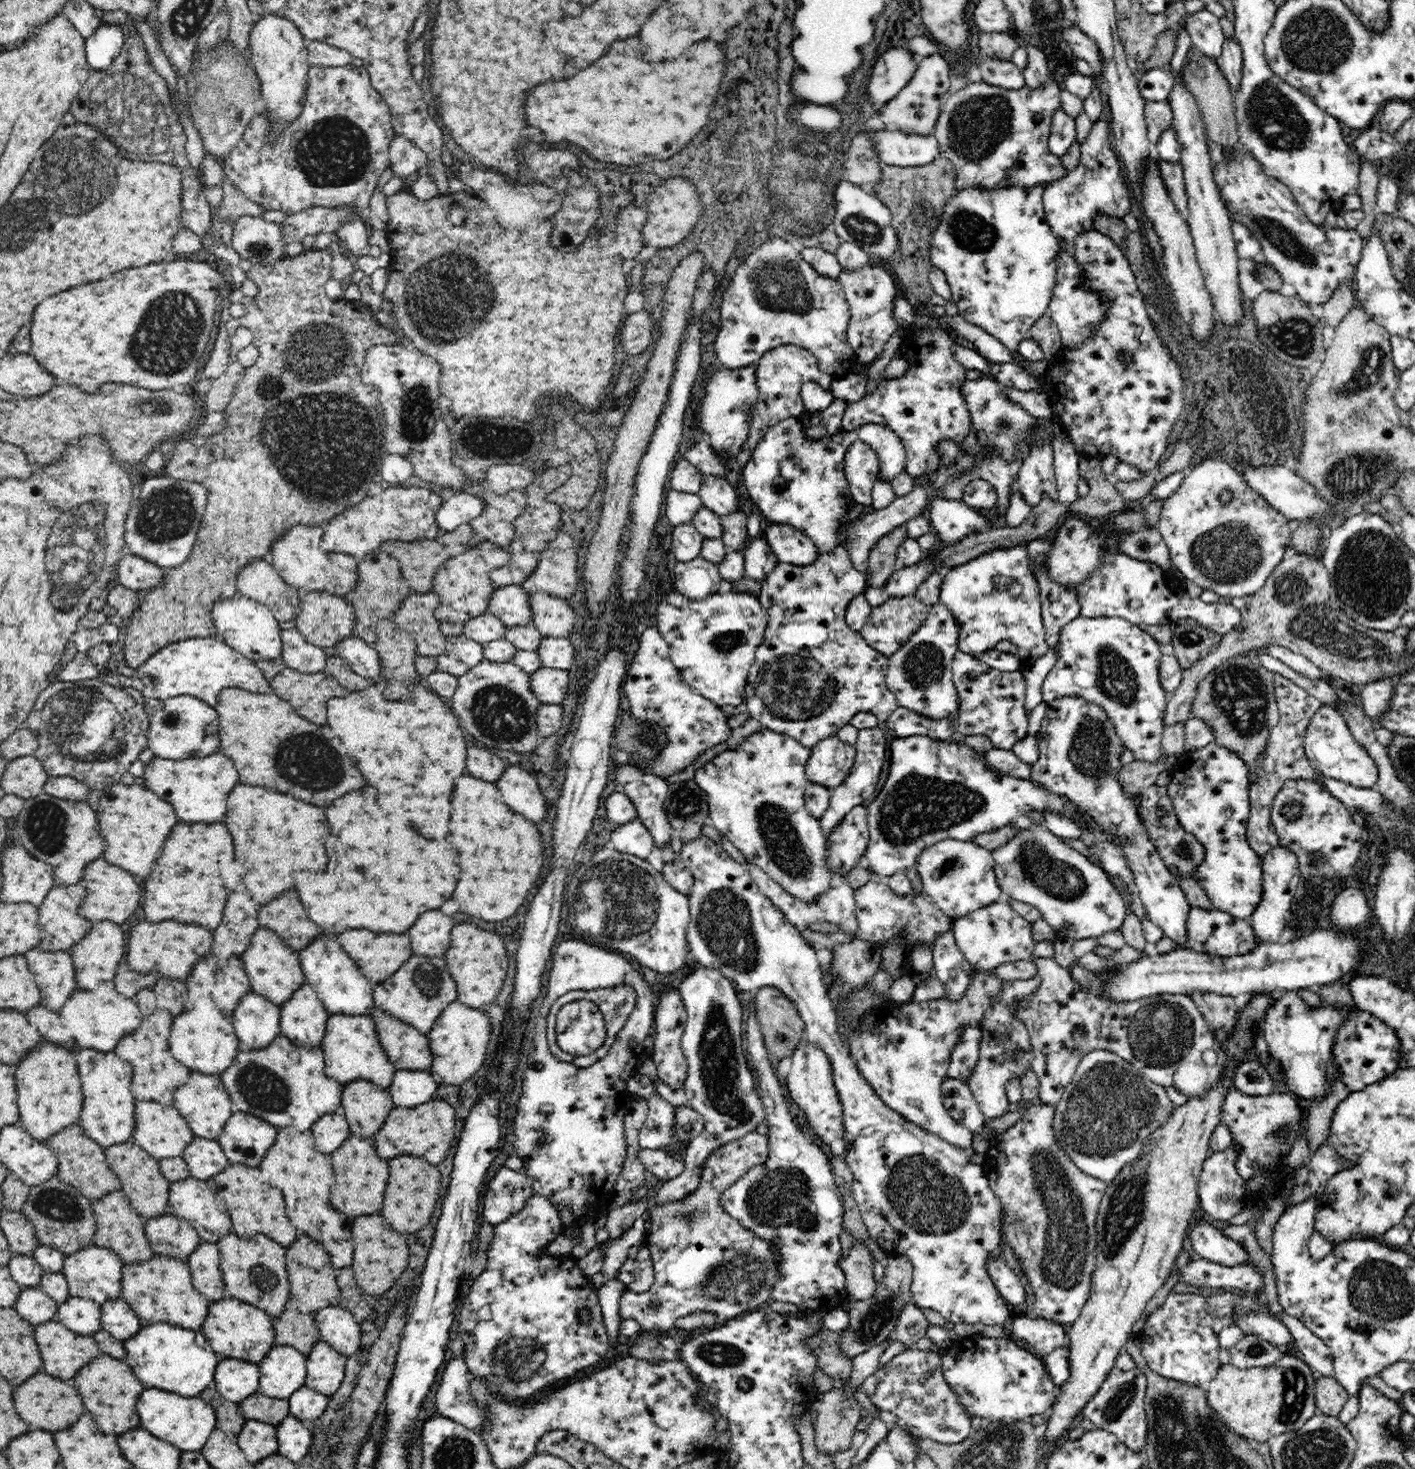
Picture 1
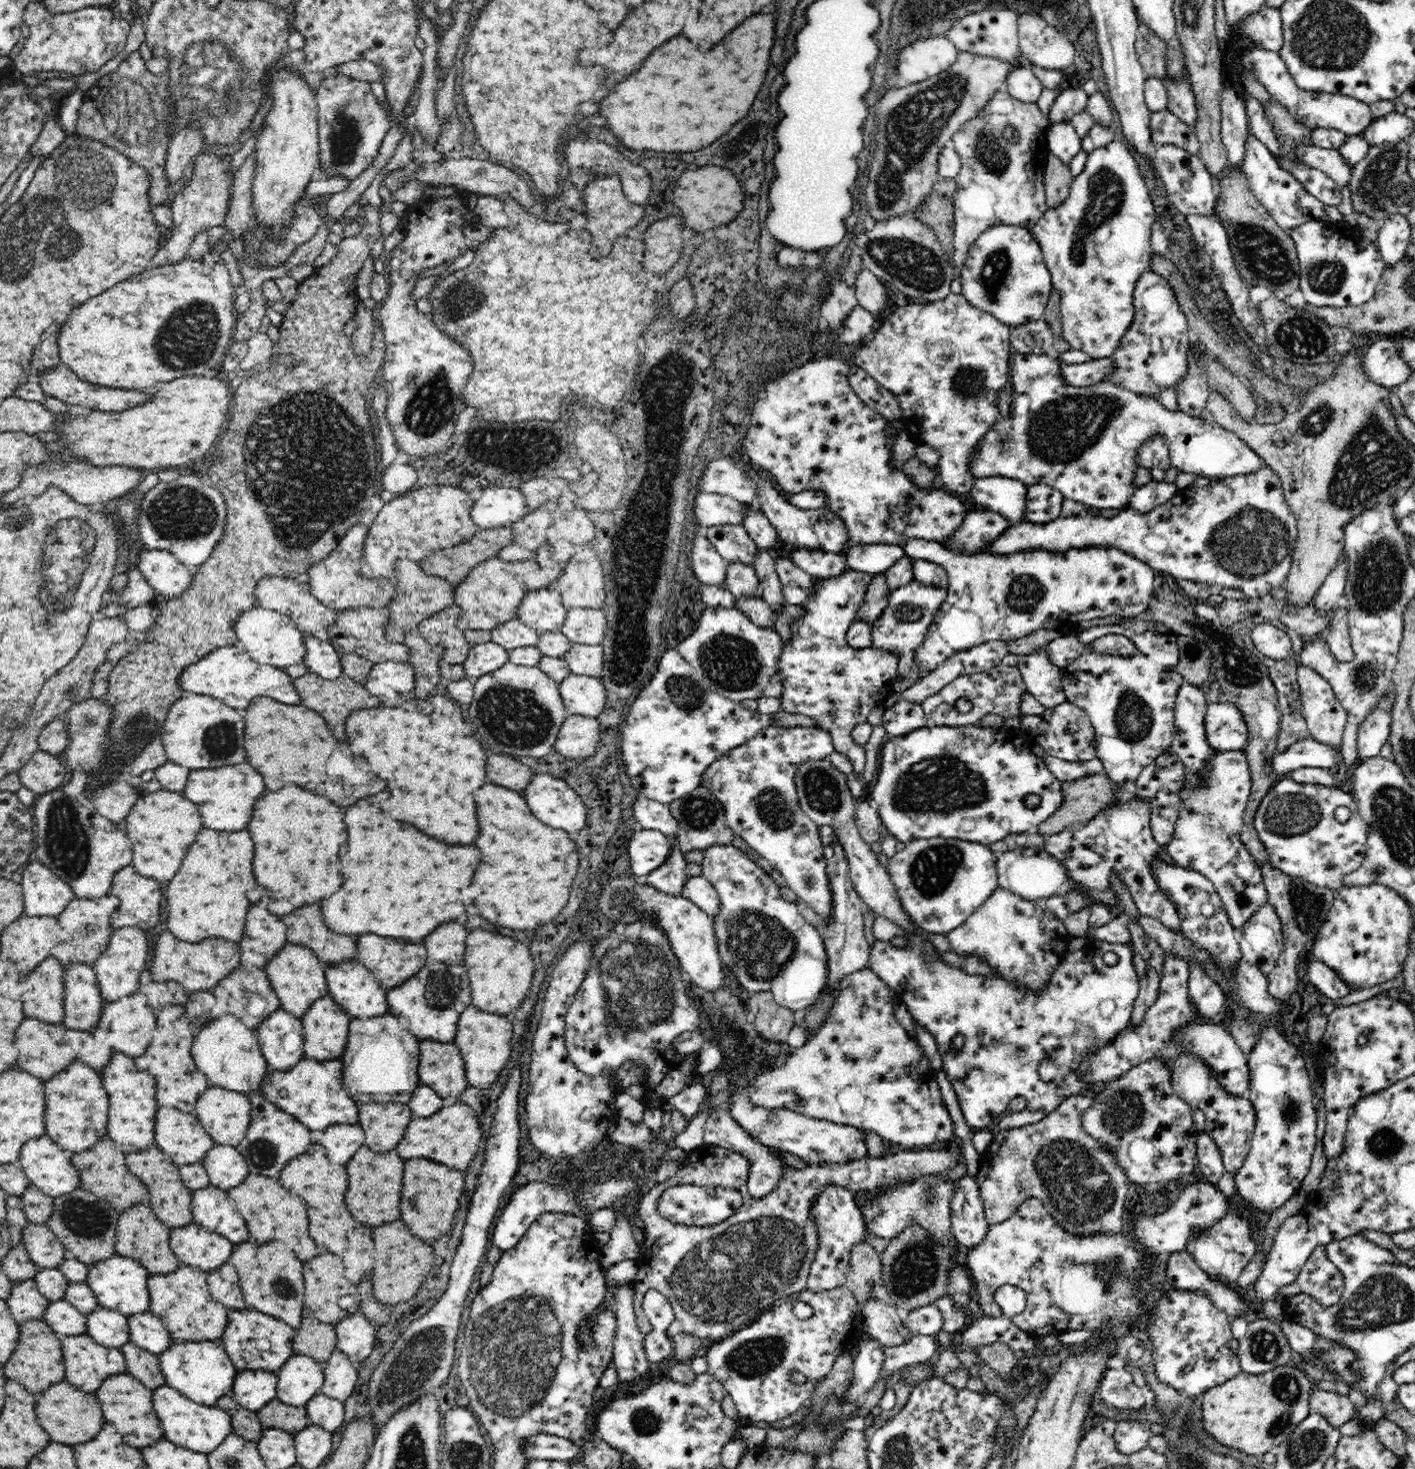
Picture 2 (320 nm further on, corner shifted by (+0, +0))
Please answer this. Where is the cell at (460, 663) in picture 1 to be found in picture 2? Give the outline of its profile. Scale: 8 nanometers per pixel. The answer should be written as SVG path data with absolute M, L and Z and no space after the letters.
M491 640L477 645L470 645L463 666L466 676L475 680L484 674L496 671L509 661L508 649Z

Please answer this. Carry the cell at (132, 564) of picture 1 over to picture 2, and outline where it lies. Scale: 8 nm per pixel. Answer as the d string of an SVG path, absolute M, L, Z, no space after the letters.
M146 550L139 555L136 568L154 588L157 598L180 596L190 587L193 569L183 565L166 550Z

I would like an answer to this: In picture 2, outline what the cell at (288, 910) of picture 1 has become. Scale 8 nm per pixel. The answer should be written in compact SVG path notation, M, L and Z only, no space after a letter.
M316 904L302 906L282 917L286 924L289 942L301 944L313 950L323 965L355 960L354 938L328 930L322 922L322 910Z

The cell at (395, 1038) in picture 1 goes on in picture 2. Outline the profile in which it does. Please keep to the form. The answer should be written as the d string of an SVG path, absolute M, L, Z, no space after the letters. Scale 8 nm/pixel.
M419 1040L418 1049L418 1080L421 1084L433 1088L442 1098L460 1096L469 1088L462 1053L454 1043Z

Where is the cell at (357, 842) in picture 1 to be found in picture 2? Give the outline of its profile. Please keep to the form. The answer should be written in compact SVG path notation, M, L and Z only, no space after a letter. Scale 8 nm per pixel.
M374 796L358 800L354 806L348 808L344 816L344 824L348 832L354 834L350 834L348 848L342 848L340 856L342 860L348 860L351 864L342 864L340 874L344 878L344 886L330 898L322 900L322 912L328 928L334 932L382 934L382 936L406 938L418 944L428 934L432 934L442 922L456 920L462 908L472 904L470 898L462 898L464 896L462 888L470 886L470 878L474 876L474 870L478 868L478 858L482 858L482 854L478 854L474 846L448 846L444 842L438 842L408 822L404 822L404 832L388 834L390 830L398 832L398 822L390 820L386 812L376 806L374 800L376 800Z

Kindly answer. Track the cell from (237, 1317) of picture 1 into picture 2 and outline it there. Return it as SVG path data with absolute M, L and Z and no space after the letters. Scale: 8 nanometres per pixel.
M244 1308L228 1311L226 1326L219 1341L238 1370L265 1370L276 1374L279 1367L294 1354L292 1348L294 1332L295 1329L282 1320L254 1309Z

